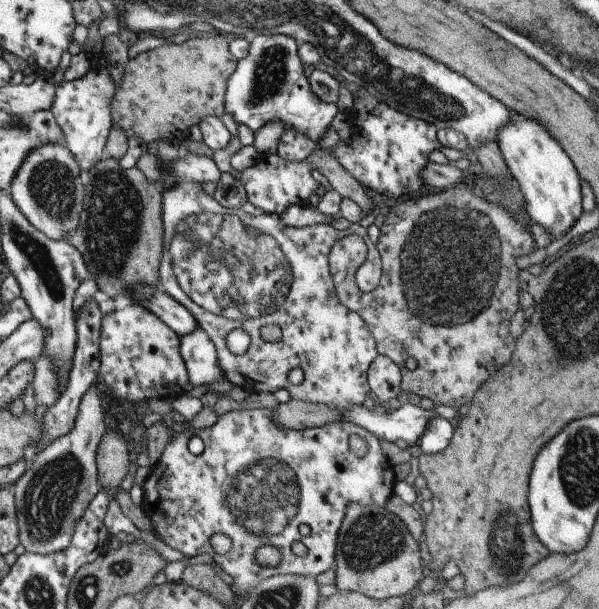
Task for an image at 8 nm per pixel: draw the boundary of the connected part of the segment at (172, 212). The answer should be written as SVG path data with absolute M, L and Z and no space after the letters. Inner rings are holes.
M180 180L169 189L166 189L162 199L162 222L163 222L163 257L159 266L159 286L162 287L174 300L177 300L181 305L184 305L196 319L197 324L202 327L202 330L208 334L211 341L215 344L220 368L223 376L236 386L247 390L250 393L254 392L278 392L278 389L284 388L287 390L292 399L297 401L306 401L314 404L327 404L328 406L348 409L349 407L360 407L362 402L370 396L371 388L367 383L367 370L370 363L379 355L377 351L377 342L374 335L371 333L369 326L364 322L364 319L347 306L340 302L335 291L335 285L328 265L328 254L331 251L332 245L338 240L350 235L358 235L364 239L368 254L365 263L357 270L355 281L358 288L364 293L373 291L379 283L382 276L381 254L379 253L376 244L372 243L368 237L368 228L360 223L352 223L352 226L345 231L340 231L334 228L333 225L312 225L310 227L293 227L287 226L278 215L268 214L267 212L256 210L256 208L246 202L241 207L236 207L233 210L225 210L213 195L209 195L201 183L192 180ZM266 324L274 324L282 330L281 339L276 343L267 343L260 335L260 328ZM234 329L245 329L250 336L250 348L247 353L237 355L228 350L226 346L226 336ZM293 368L301 368L304 372L304 381L300 385L294 385L288 379L288 372Z

